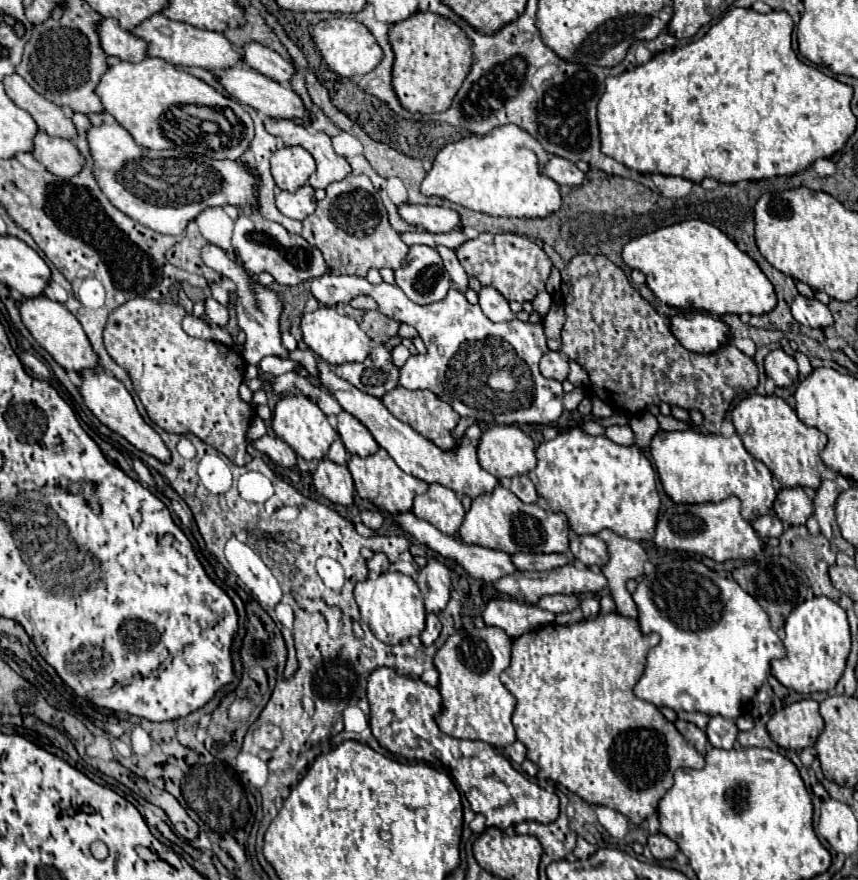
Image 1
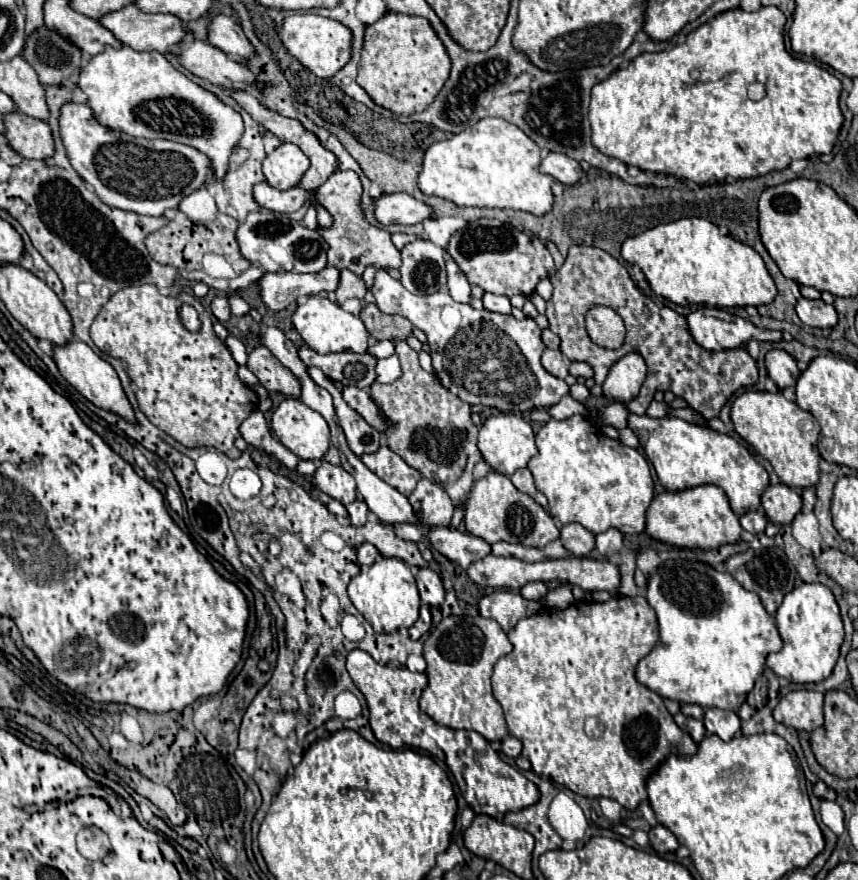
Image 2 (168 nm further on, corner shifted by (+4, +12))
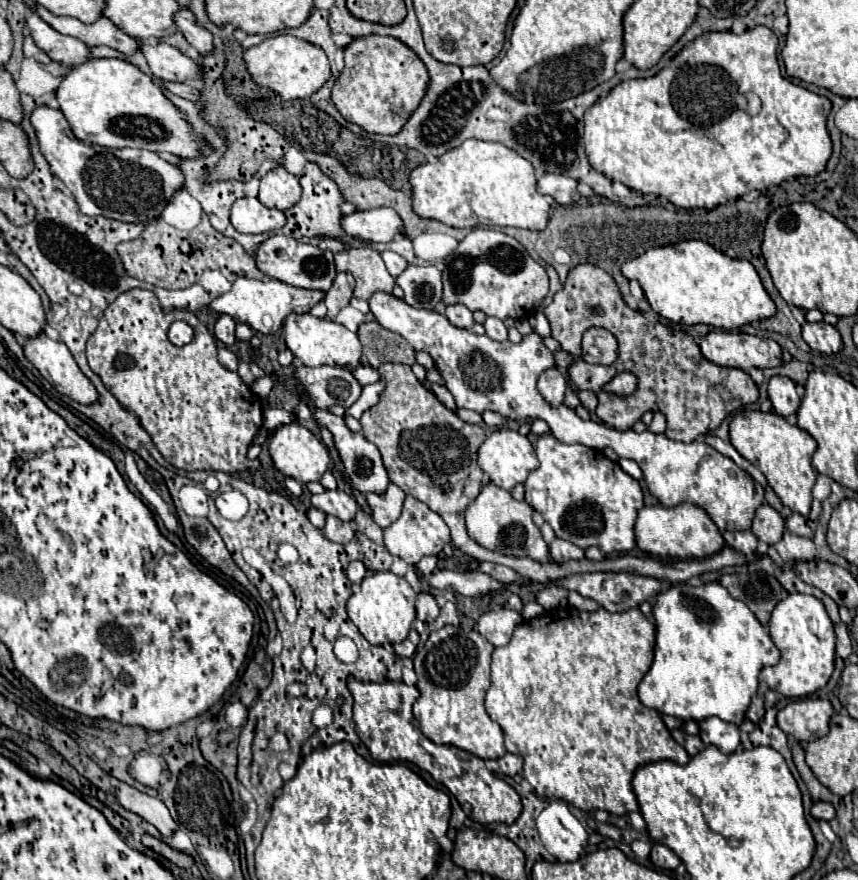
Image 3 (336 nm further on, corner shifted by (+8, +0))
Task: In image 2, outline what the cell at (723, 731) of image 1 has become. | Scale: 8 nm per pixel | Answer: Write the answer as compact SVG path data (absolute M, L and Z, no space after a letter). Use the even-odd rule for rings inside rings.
M706 709L704 725L710 733L718 735L722 741L730 741L740 731L740 717L734 711L724 709Z

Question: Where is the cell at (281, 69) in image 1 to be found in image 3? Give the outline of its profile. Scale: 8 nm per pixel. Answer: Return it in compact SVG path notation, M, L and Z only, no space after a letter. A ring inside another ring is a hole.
M190 9L178 11L178 17L174 17L174 21L178 21L178 29L186 37L186 41L192 47L196 47L196 51L200 55L212 55L214 53L214 49L216 49L214 35L196 23L196 17L192 15Z

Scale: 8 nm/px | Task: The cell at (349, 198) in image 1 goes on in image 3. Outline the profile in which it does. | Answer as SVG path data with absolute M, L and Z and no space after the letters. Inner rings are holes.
M346 245L344 251L334 253L334 263L336 271L354 275L354 297L368 299L376 291L392 293L392 287L396 285L396 279L388 273L380 253L374 249Z

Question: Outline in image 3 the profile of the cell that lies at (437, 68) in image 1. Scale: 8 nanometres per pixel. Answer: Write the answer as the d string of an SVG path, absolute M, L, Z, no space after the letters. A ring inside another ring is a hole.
M366 35L356 37L344 51L344 69L332 89L332 101L352 123L370 133L398 135L410 115L422 103L430 85L430 73L422 59L400 39Z

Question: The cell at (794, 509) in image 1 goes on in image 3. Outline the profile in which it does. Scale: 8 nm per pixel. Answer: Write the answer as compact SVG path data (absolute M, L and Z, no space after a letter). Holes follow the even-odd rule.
M768 503L760 505L756 509L756 515L754 515L754 521L752 521L752 533L768 543L768 545L774 545L782 539L784 535L784 529L786 529L786 521L784 517Z

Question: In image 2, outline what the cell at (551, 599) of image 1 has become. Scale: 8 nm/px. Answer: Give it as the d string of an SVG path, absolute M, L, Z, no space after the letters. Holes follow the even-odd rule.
M534 581L534 583L526 583L526 585L520 589L520 593L522 593L522 597L526 597L526 599L530 599L530 601L538 601L540 597L544 597L544 595L548 593L548 589L546 589L544 583Z

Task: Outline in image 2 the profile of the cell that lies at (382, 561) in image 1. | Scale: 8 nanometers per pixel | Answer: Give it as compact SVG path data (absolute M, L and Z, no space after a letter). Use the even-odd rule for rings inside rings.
M364 543L364 545L358 549L358 563L360 563L362 567L372 565L376 559L378 559L378 549L376 549L374 545Z

